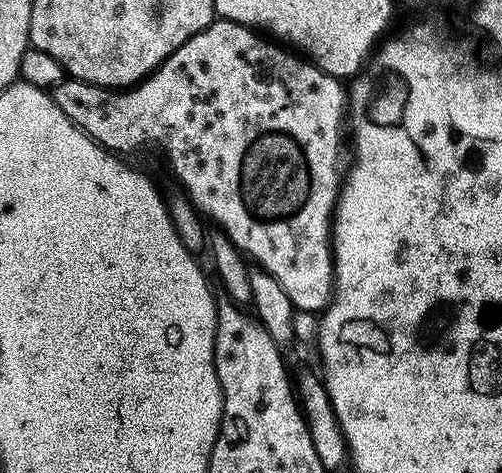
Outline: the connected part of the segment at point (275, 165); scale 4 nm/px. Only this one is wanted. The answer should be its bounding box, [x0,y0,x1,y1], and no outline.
[52,19,348,315]

